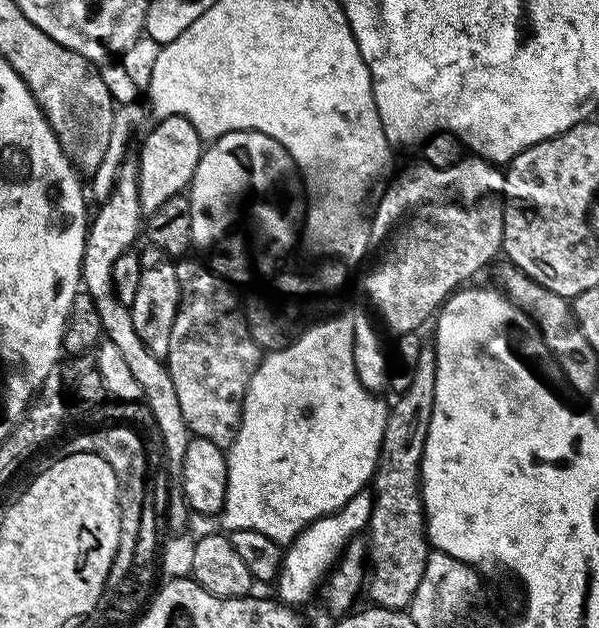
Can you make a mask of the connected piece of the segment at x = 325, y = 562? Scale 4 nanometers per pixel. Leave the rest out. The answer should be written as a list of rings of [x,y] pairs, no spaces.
[[[363,488],[354,494],[342,507],[331,515],[311,522],[305,530],[286,546],[283,554],[282,569],[275,582],[276,596],[279,601],[288,606],[299,607],[307,602],[315,589],[326,580],[334,565],[339,561],[347,544],[370,526],[372,509],[375,504],[374,492],[370,488]]]

